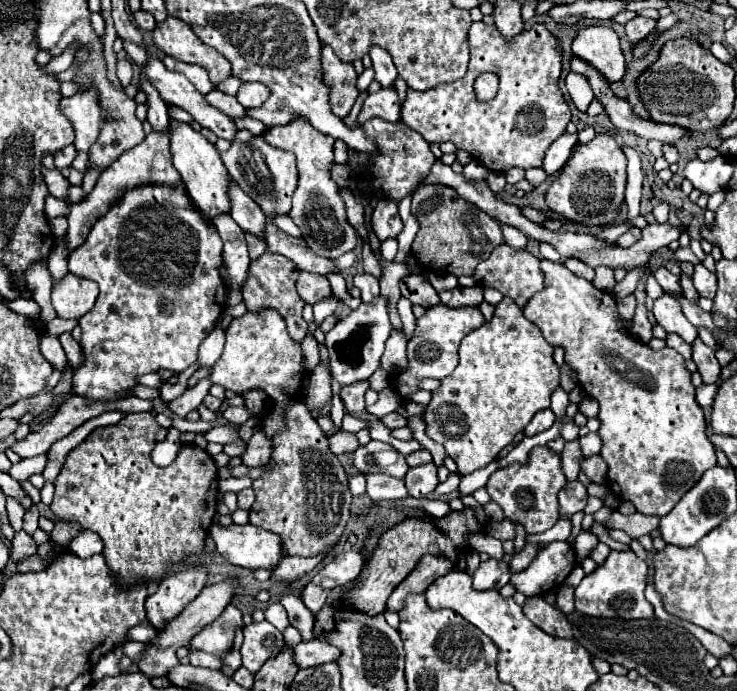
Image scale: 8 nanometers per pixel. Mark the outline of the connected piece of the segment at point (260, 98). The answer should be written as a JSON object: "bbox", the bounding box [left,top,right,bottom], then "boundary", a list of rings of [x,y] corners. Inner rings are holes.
{"bbox":[237,82,269,108],"boundary":[[[245,82],[237,92],[237,100],[245,108],[257,108],[267,98],[269,98],[269,88],[265,84],[261,84],[261,82]]]}

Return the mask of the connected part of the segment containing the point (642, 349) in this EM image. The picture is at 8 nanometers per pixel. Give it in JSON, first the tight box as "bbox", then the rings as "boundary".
{"bbox":[523,258,717,514],"boundary":[[[541,258],[541,272],[545,276],[545,288],[537,292],[523,306],[523,314],[543,334],[553,348],[565,350],[565,362],[575,370],[577,384],[583,392],[599,402],[599,438],[601,458],[607,462],[607,482],[615,496],[635,504],[641,514],[667,514],[679,498],[699,482],[705,470],[717,464],[715,448],[705,436],[703,408],[695,400],[695,386],[691,384],[691,372],[685,368],[685,358],[673,348],[653,350],[649,344],[635,340],[623,326],[613,294],[599,290],[593,282],[575,276],[565,264]]]}

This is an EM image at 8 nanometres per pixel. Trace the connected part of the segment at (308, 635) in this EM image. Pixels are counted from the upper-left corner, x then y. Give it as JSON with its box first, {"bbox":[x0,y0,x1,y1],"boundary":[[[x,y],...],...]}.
{"bbox":[281,590,315,642],"boundary":[[[295,590],[295,592],[287,594],[287,596],[281,600],[281,604],[285,606],[285,610],[287,610],[287,614],[289,614],[291,626],[297,628],[299,634],[301,634],[301,638],[303,638],[303,642],[307,642],[307,640],[313,640],[313,638],[315,638],[315,634],[313,634],[315,616],[303,606],[299,594],[301,594],[301,590]]]}

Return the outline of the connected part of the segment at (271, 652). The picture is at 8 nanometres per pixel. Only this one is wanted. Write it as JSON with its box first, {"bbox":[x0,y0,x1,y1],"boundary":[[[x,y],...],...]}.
{"bbox":[243,622,283,674],"boundary":[[[251,622],[243,628],[243,666],[255,674],[269,658],[275,658],[283,648],[283,634],[269,622]]]}

